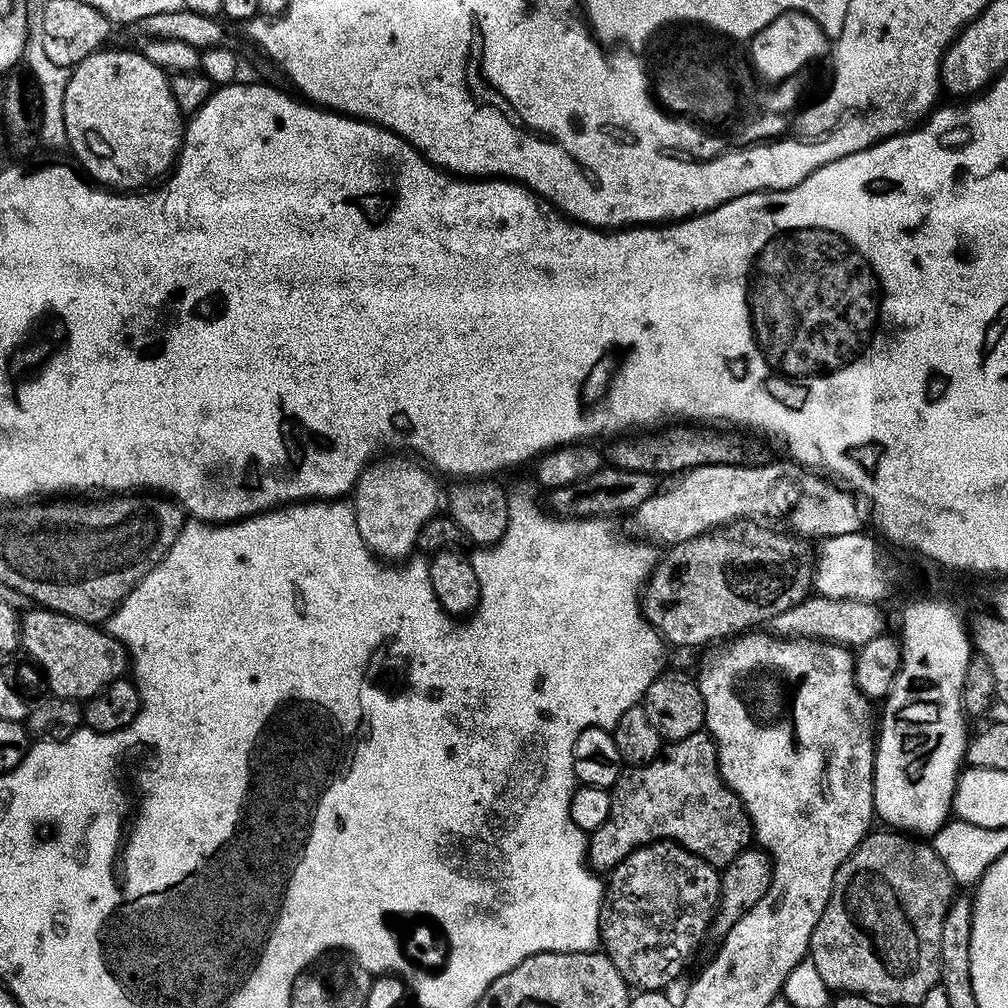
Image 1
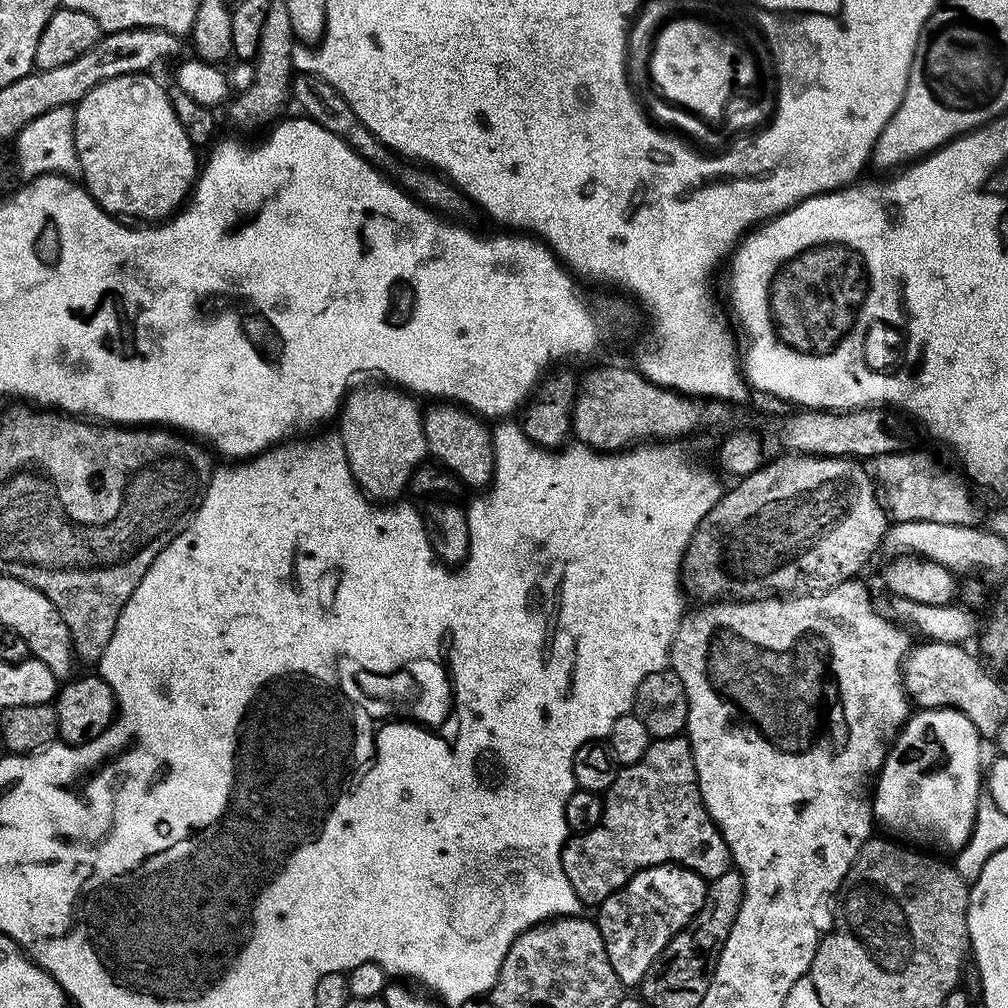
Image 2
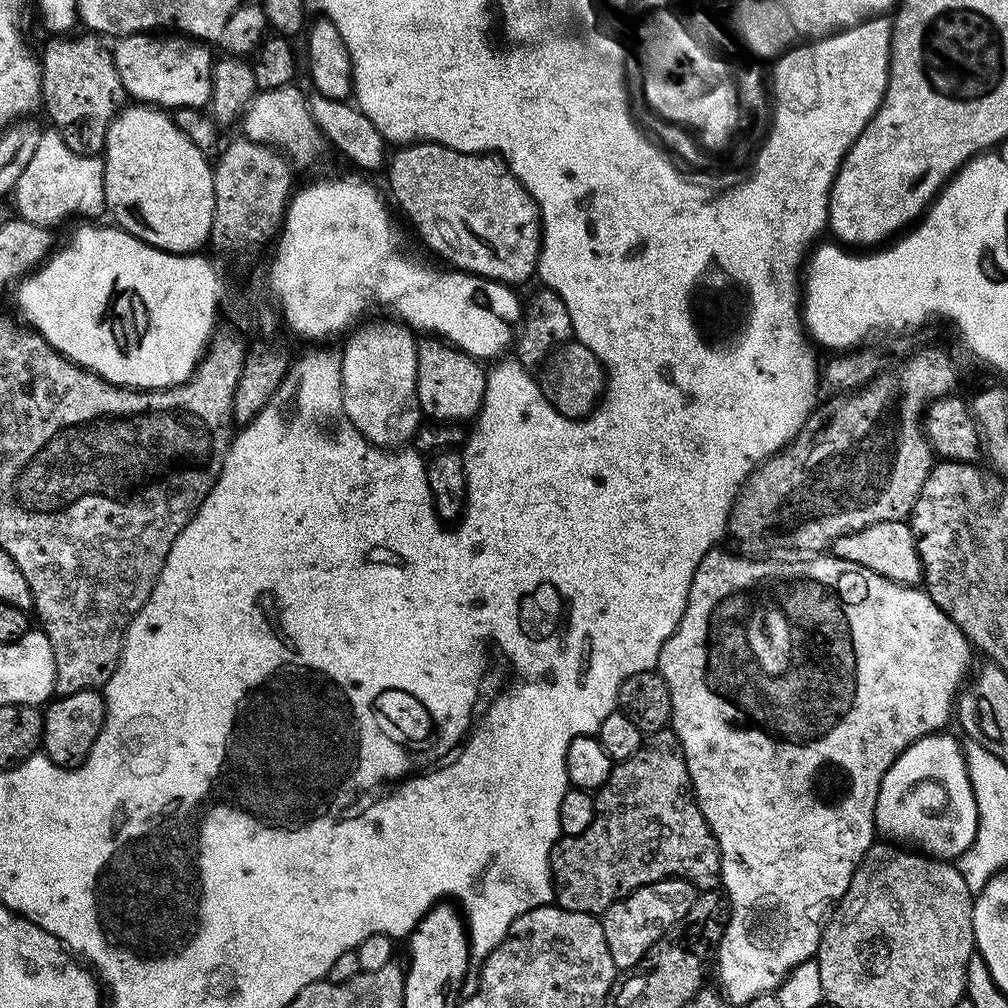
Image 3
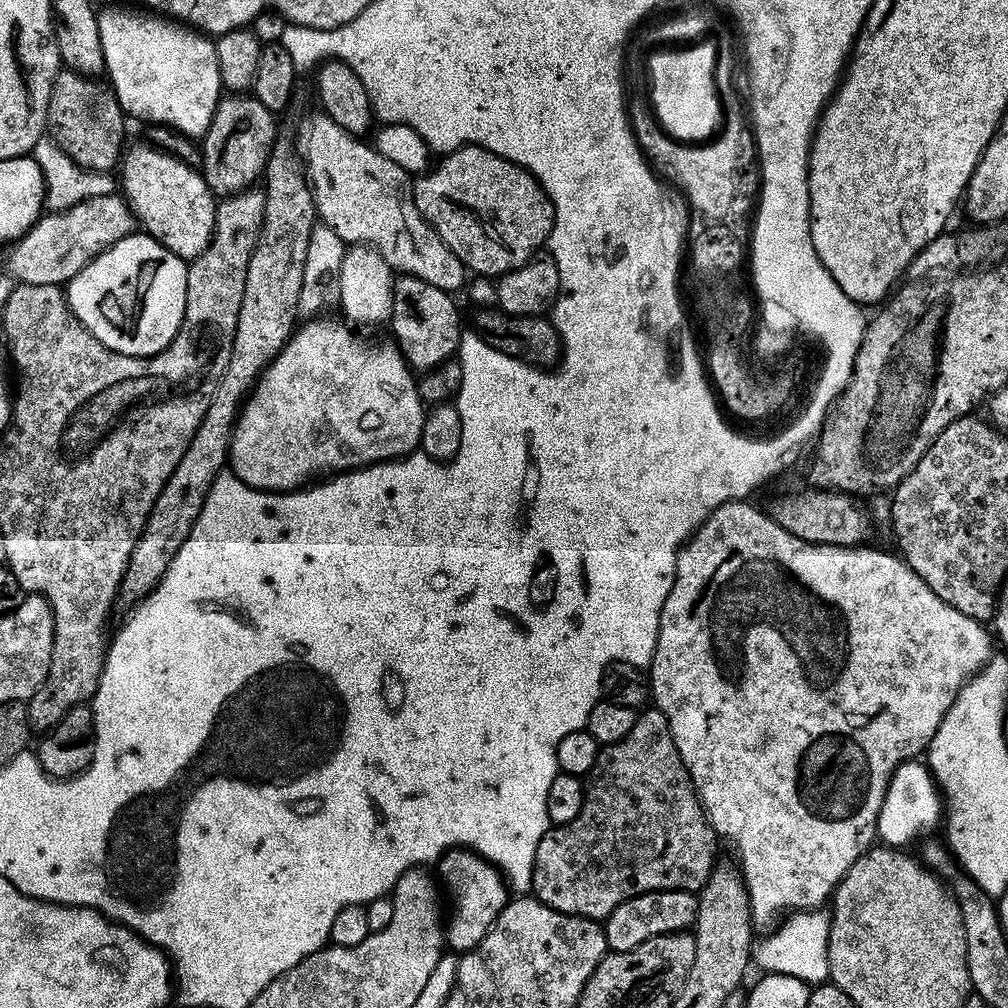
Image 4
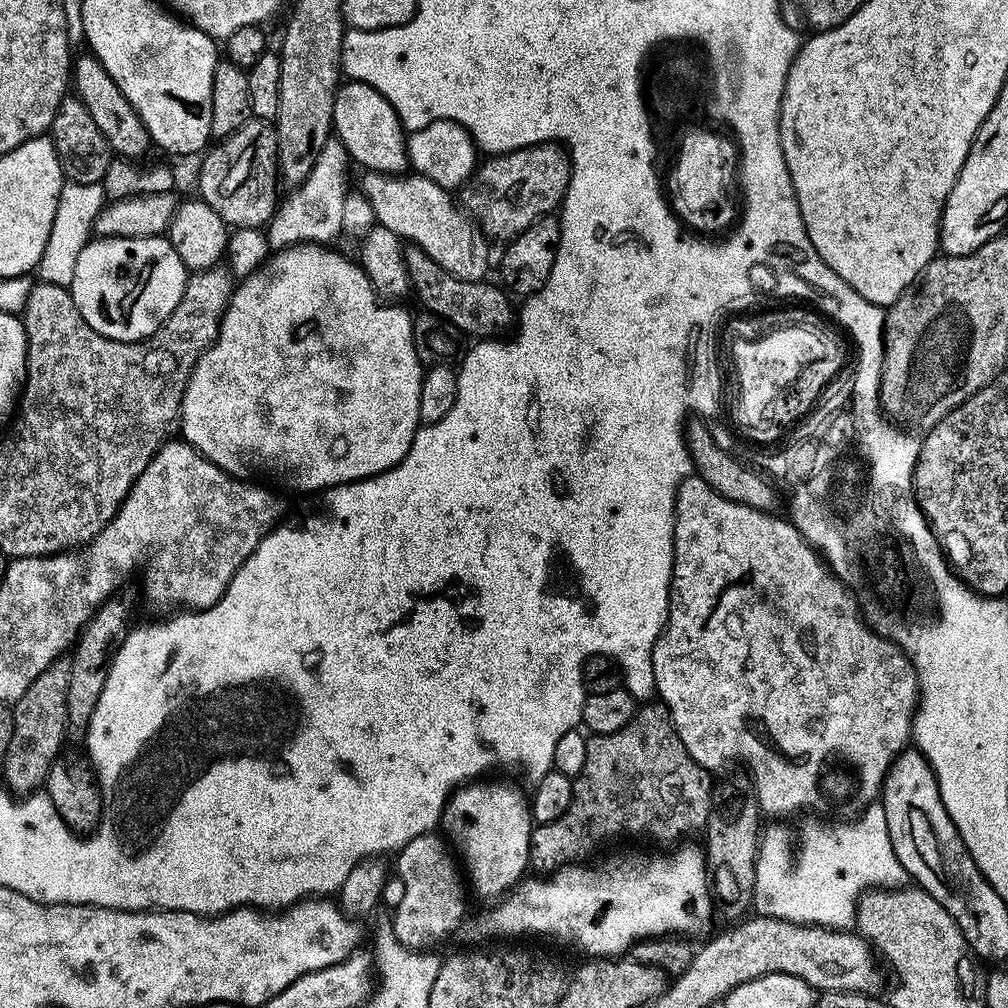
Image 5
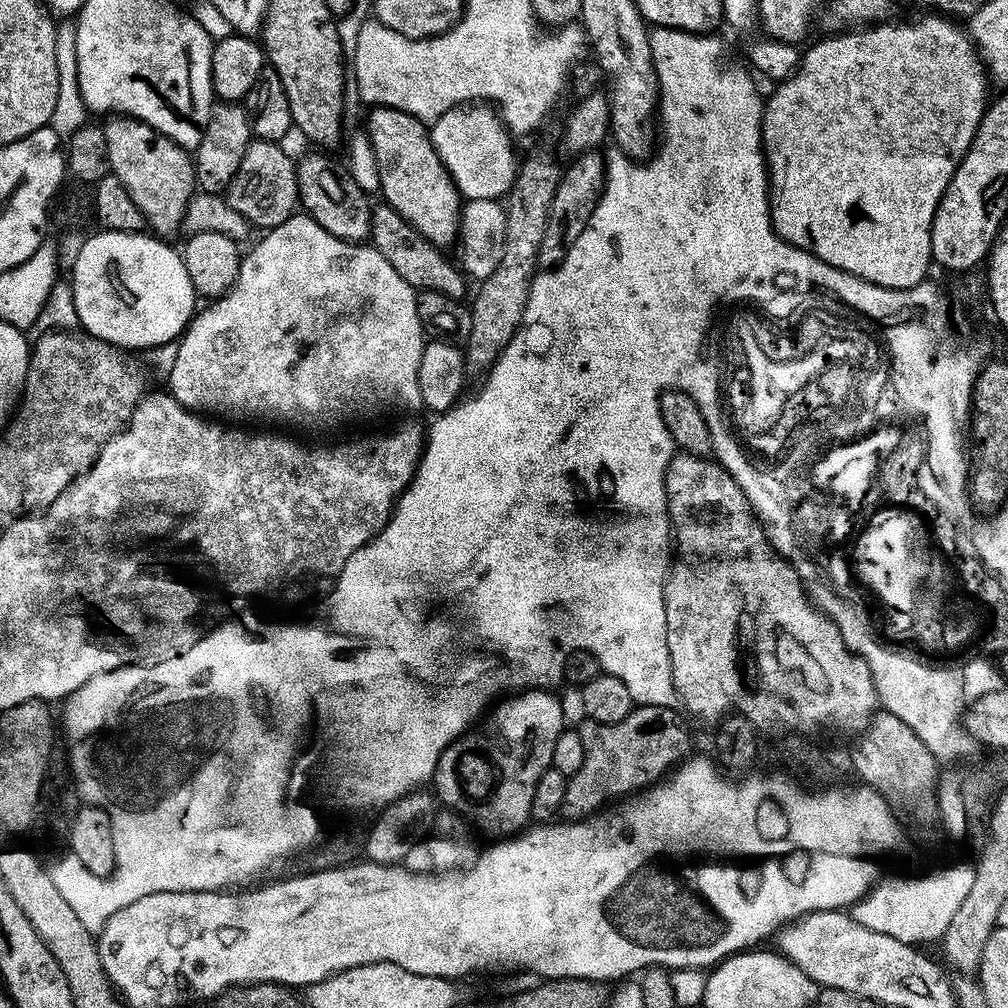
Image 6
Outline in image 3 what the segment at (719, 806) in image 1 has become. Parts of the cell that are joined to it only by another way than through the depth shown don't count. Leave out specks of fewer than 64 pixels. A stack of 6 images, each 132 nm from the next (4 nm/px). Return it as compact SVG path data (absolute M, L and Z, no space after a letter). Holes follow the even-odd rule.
M661 730L651 733L641 743L640 749L634 754L630 754L630 758L613 763L610 774L606 778L606 782L595 793L596 801L596 817L590 822L590 826L580 835L566 836L561 835L556 845L552 848L552 882L554 885L554 900L559 907L570 910L571 912L585 912L594 917L599 917L609 908L613 902L620 900L623 896L629 896L636 888L646 886L650 882L658 882L669 878L679 878L682 880L691 880L694 887L698 890L704 888L712 888L721 883L720 881L720 852L719 846L712 835L712 829L709 828L704 816L700 812L699 803L692 791L692 782L688 779L688 767L686 766L686 758L684 757L684 747L678 742L675 732L671 730Z

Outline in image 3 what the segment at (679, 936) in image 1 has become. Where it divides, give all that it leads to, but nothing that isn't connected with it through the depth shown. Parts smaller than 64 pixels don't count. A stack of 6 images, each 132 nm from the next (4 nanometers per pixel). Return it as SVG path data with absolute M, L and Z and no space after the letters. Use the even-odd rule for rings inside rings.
M669 878L650 882L646 886L636 888L629 896L616 900L602 914L606 946L610 946L610 958L614 958L617 970L633 964L639 965L647 951L664 934L671 932L677 924L684 921L686 914L696 904L698 889L691 880Z

